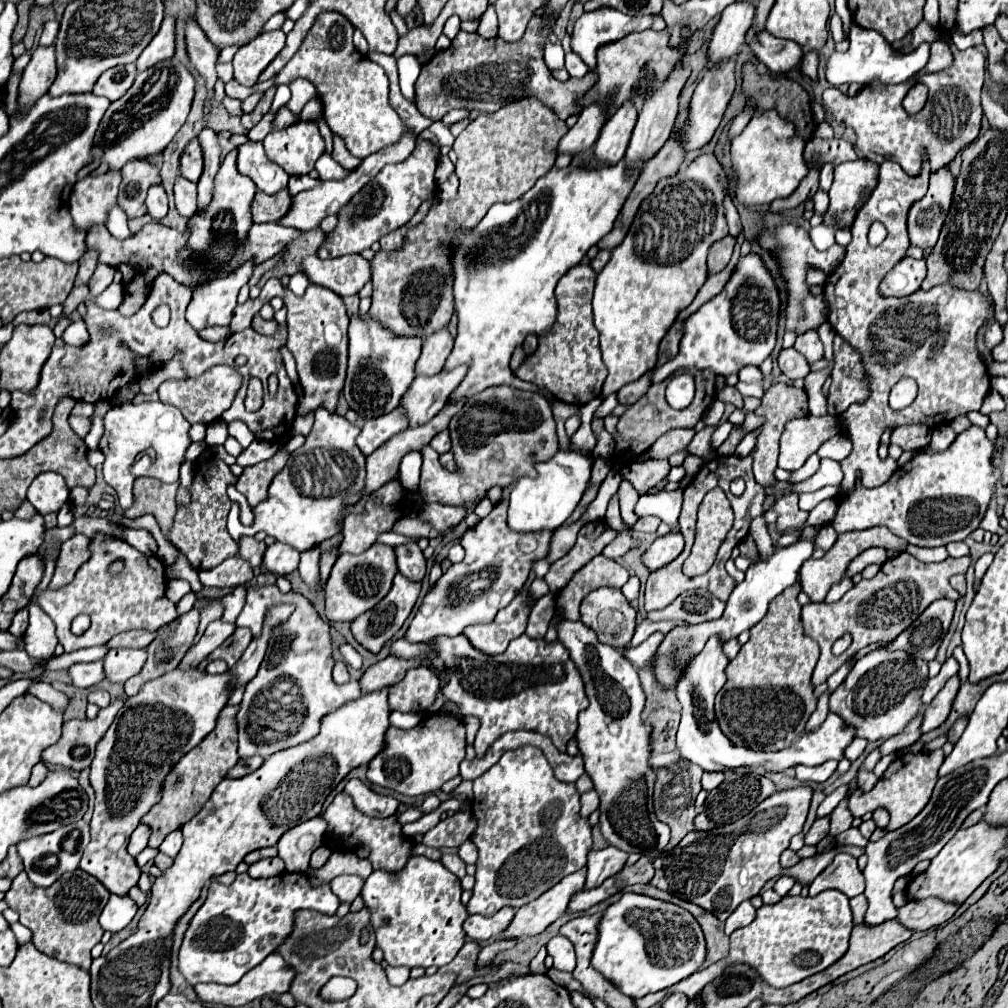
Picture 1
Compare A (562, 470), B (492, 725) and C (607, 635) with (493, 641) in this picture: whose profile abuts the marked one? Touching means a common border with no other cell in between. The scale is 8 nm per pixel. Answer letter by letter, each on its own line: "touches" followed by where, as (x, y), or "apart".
A: apart
B: touches (478, 649)
C: apart

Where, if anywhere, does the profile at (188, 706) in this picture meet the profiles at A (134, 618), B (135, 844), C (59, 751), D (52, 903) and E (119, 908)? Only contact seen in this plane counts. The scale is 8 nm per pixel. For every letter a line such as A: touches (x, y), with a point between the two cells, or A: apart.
A: apart
B: touches (126, 842)
C: touches (105, 732)
D: touches (96, 878)
E: touches (118, 895)

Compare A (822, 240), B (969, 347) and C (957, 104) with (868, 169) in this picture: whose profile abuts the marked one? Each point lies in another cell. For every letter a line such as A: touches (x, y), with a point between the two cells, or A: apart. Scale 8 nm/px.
A: touches (829, 225)
B: touches (877, 179)
C: touches (870, 159)

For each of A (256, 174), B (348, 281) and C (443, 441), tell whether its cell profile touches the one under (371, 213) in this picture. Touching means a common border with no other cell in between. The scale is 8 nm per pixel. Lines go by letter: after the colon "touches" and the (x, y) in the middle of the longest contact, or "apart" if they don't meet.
A: apart
B: touches (336, 257)
C: apart

